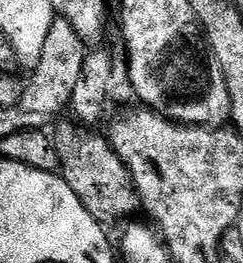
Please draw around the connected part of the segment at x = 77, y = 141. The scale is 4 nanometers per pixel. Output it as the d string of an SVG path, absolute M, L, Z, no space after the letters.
M67 120L60 121L54 127L53 137L61 176L69 184L69 188L73 188L77 200L81 200L81 204L85 204L87 211L101 224L119 222L130 214L140 213L139 193L135 190L131 173L117 156L110 141L104 135L102 138L99 134L90 134L90 129L74 121L65 121Z

